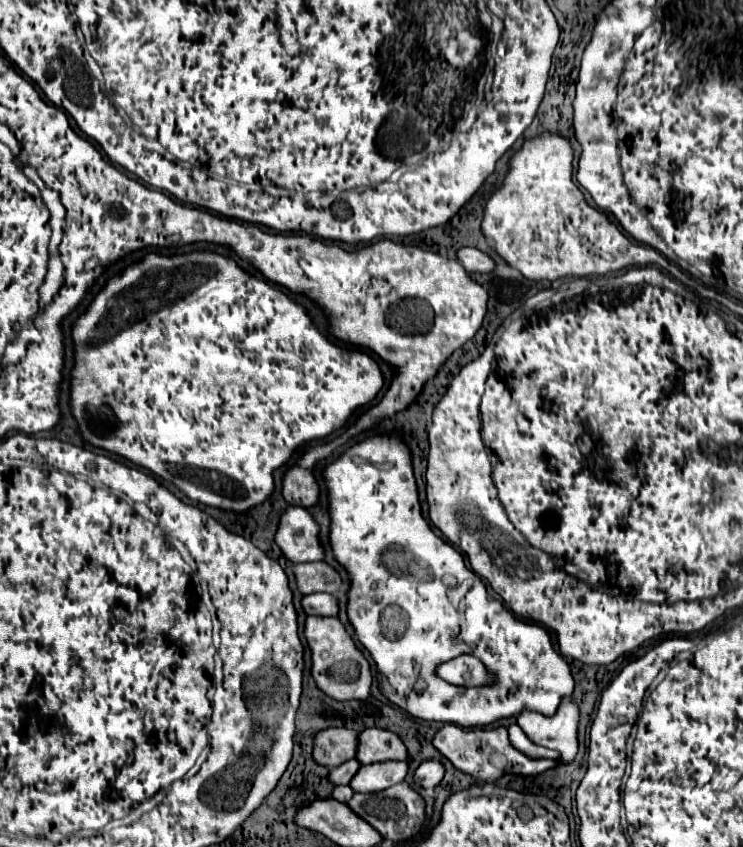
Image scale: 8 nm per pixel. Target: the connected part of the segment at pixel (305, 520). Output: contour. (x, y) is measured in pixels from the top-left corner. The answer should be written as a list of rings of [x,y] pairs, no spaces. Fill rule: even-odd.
[[[286,507],[280,515],[274,541],[282,555],[292,563],[312,563],[324,559],[324,549],[318,541],[318,525],[302,507]]]

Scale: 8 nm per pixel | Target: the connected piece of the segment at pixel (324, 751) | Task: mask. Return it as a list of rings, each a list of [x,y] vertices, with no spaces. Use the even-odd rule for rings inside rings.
[[[344,727],[322,729],[314,735],[312,757],[318,765],[332,769],[348,759],[354,759],[356,743],[358,743],[358,733],[352,729],[344,729]]]

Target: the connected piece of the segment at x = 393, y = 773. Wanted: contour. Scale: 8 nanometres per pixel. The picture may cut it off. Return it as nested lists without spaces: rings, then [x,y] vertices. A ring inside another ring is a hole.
[[[380,761],[372,765],[362,765],[358,773],[352,777],[350,787],[356,793],[382,791],[404,781],[406,773],[408,773],[406,761]]]

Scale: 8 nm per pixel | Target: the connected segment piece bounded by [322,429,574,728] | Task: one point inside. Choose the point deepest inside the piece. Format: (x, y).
(377, 533)

